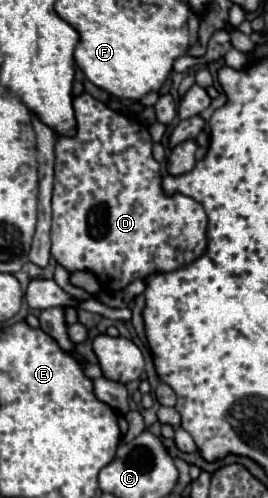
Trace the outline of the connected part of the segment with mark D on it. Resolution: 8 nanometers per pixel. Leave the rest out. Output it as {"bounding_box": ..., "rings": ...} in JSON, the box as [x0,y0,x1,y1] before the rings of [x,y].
{"bounding_box":[51,93,206,291],"rings":[[[82,93],[80,97],[74,99],[74,111],[76,111],[76,123],[78,123],[78,133],[70,139],[66,137],[56,137],[56,165],[54,165],[54,188],[52,194],[52,222],[51,222],[51,255],[64,265],[68,271],[92,271],[100,285],[104,287],[102,291],[122,291],[124,287],[128,287],[134,279],[152,275],[152,273],[166,273],[166,271],[174,271],[180,269],[188,263],[192,263],[194,259],[198,259],[204,249],[206,249],[206,213],[202,209],[202,205],[198,201],[194,201],[192,197],[186,197],[182,193],[174,193],[174,195],[166,195],[162,189],[162,177],[160,177],[160,163],[156,159],[152,159],[152,139],[150,139],[150,131],[144,123],[132,121],[116,111],[112,111],[108,105],[104,105],[102,101],[94,99],[88,93]]]}

